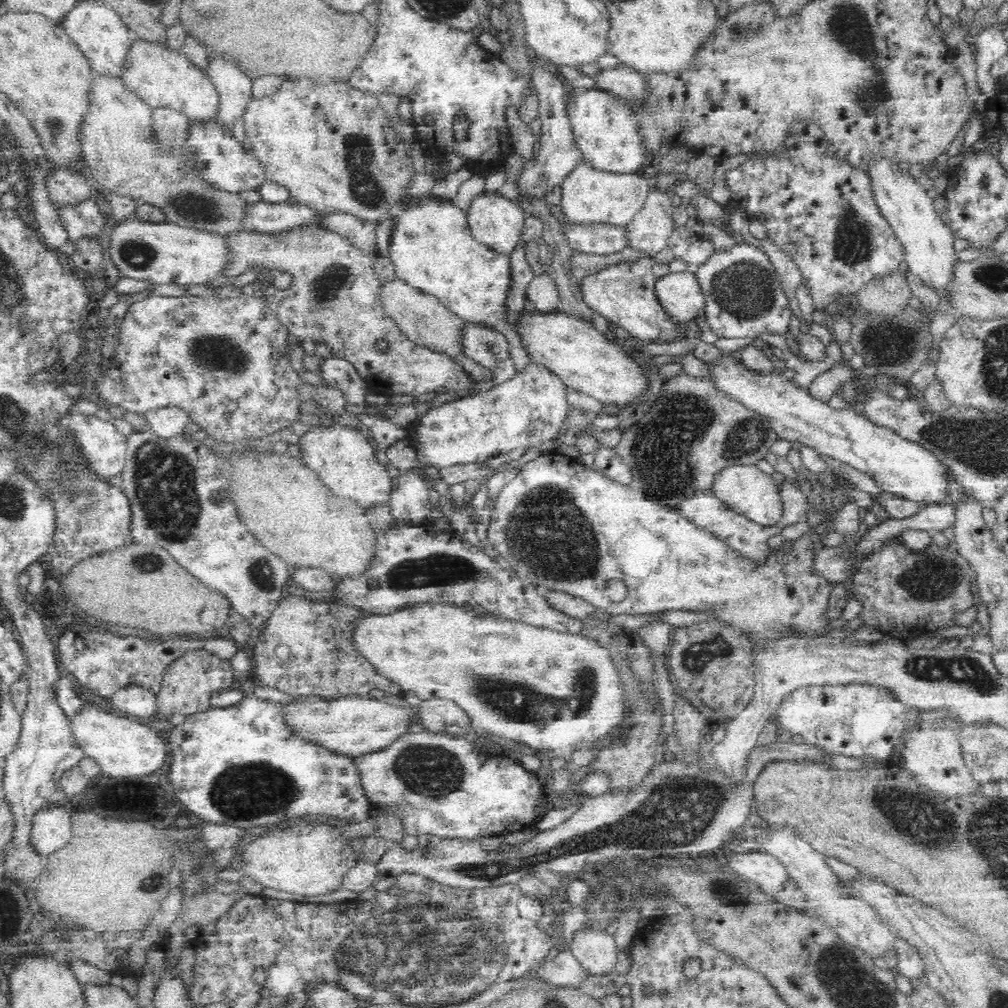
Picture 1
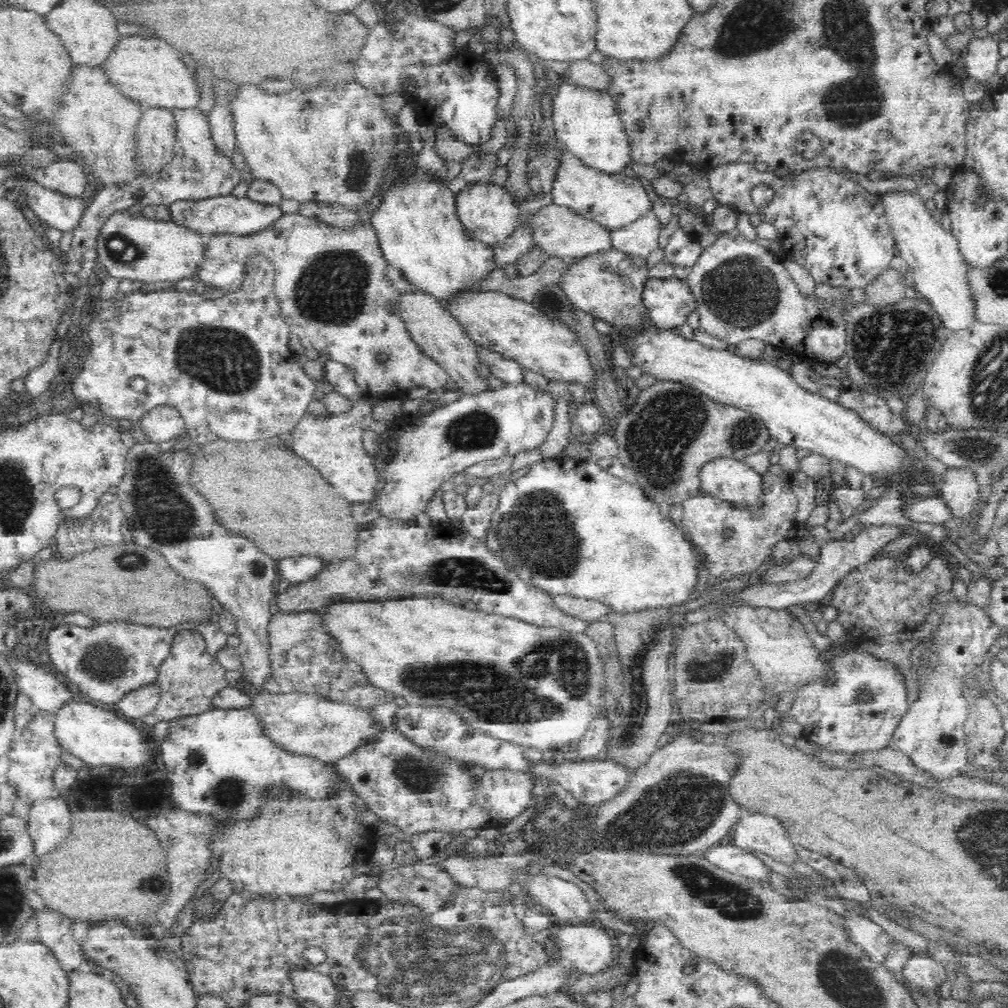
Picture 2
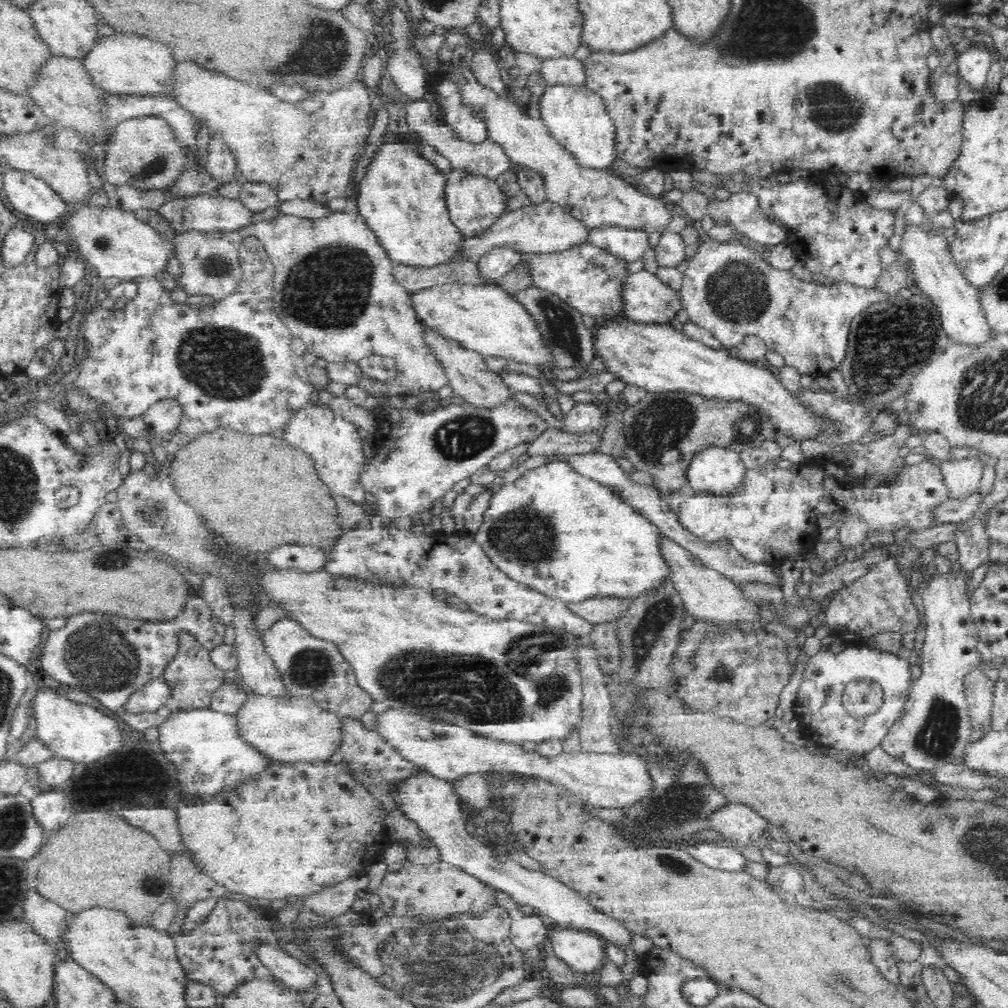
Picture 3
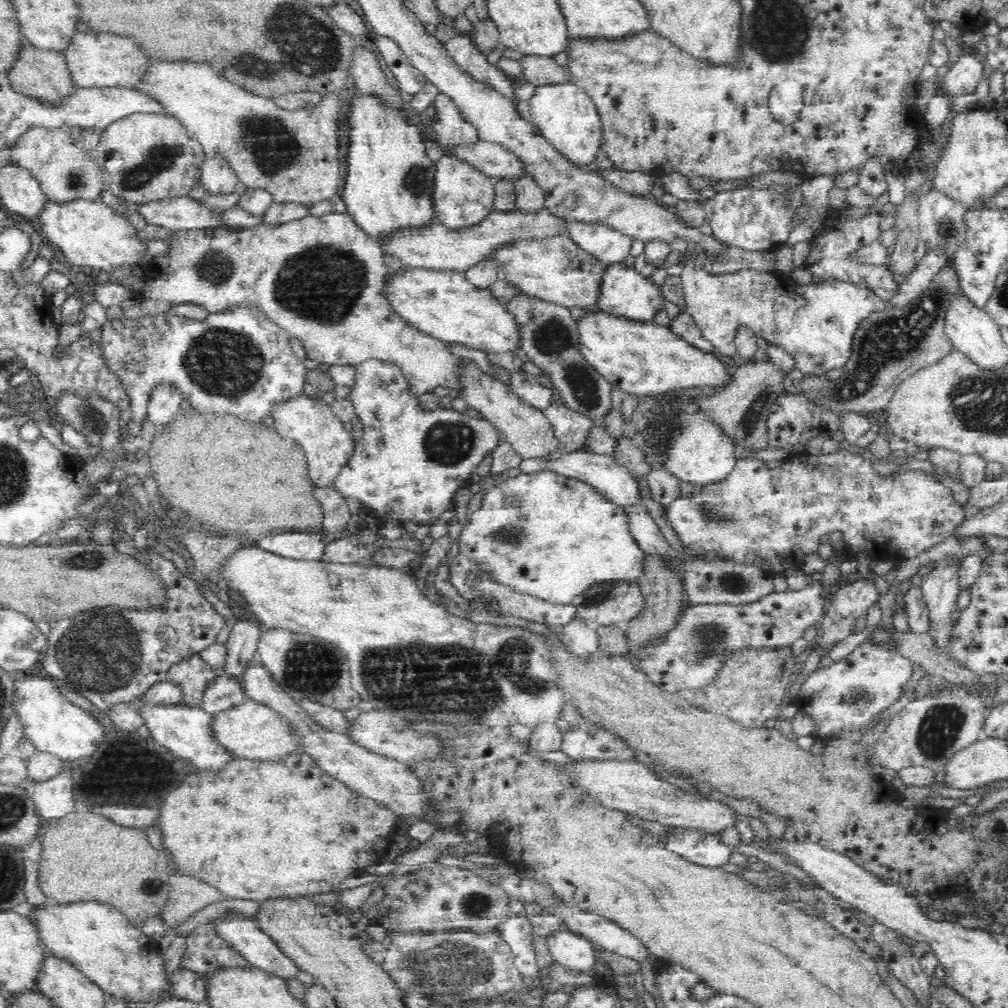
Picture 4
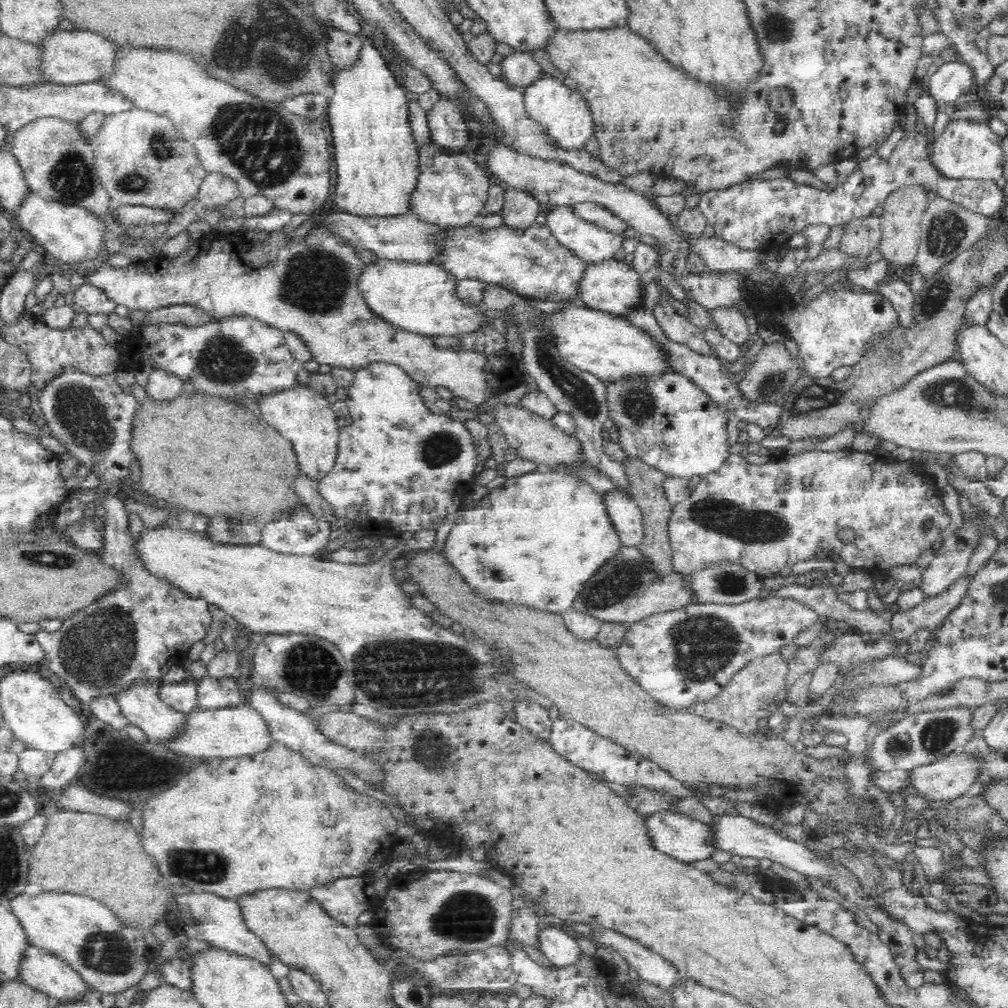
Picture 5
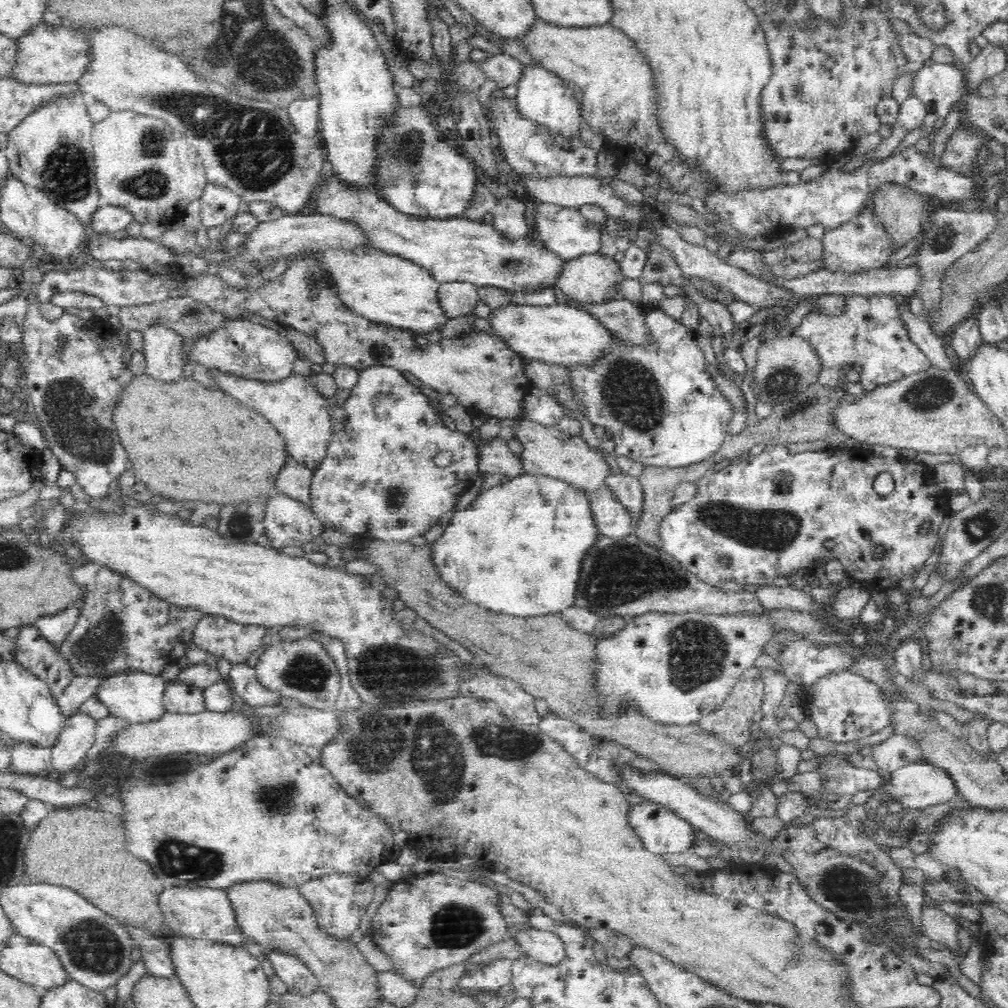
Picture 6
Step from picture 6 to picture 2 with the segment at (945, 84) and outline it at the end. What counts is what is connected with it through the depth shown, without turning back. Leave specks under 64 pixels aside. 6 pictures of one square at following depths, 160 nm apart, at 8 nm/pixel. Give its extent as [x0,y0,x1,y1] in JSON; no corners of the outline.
[961,38,1002,94]

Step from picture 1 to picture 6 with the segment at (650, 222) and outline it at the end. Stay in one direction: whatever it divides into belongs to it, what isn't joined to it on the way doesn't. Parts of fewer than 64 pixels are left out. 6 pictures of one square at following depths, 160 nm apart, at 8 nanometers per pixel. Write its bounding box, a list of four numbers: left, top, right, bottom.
[529,203,605,260]

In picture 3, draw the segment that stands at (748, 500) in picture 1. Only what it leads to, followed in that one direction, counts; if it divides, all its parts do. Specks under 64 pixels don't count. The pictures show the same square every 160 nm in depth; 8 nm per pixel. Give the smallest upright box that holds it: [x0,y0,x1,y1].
[688,449,748,496]

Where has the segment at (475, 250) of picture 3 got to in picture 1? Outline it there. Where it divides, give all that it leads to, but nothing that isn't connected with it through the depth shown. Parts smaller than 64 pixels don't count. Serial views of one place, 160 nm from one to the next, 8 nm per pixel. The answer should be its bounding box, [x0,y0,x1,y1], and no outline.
[563,221,630,255]

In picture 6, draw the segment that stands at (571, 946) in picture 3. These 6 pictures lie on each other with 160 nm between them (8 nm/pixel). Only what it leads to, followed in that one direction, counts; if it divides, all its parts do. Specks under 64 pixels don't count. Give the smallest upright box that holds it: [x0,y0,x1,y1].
[516,930,566,965]

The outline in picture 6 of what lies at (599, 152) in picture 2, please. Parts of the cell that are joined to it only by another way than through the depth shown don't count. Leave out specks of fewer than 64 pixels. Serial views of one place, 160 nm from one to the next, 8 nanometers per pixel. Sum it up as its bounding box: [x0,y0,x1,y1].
[516,64,585,140]

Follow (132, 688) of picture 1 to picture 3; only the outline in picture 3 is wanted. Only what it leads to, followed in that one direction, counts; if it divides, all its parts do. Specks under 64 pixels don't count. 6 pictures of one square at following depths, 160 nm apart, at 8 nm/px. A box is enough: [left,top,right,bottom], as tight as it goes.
[123,677,170,714]

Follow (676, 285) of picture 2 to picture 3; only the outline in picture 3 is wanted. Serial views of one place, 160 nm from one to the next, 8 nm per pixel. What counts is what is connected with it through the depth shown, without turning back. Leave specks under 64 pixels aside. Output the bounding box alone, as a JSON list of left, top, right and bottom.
[624,270,684,324]

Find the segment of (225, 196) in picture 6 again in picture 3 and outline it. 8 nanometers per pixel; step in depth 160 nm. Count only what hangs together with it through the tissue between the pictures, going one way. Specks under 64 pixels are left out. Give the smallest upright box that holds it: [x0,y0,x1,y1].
[206,136,237,184]

